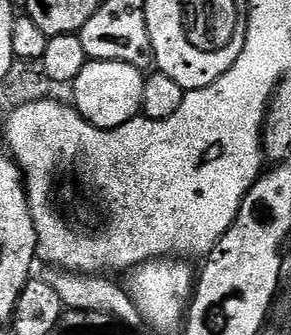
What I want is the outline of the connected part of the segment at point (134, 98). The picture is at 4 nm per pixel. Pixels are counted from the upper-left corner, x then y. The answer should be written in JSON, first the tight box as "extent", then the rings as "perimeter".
{"extent":[72,60,145,129],"perimeter":[[[87,60],[84,71],[72,82],[72,104],[78,114],[97,129],[115,129],[141,114],[145,82],[143,70],[128,63]]]}

